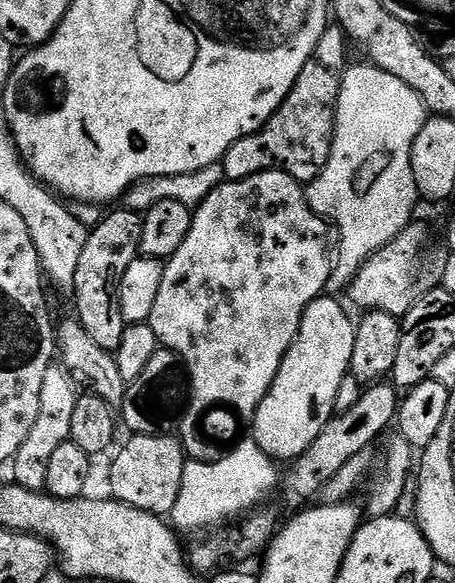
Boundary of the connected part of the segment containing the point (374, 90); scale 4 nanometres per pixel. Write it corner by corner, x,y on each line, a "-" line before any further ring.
371,63
363,64
353,64
344,70
336,104
336,130
332,136
330,159
306,189
308,206
315,213
330,219
335,232
336,229
340,232
340,254
335,254
332,274
328,280
328,289
332,291
347,290
363,264
414,221
412,212
418,202
410,167
410,151
426,120
425,105
419,95
406,83
402,83
401,79
377,69

